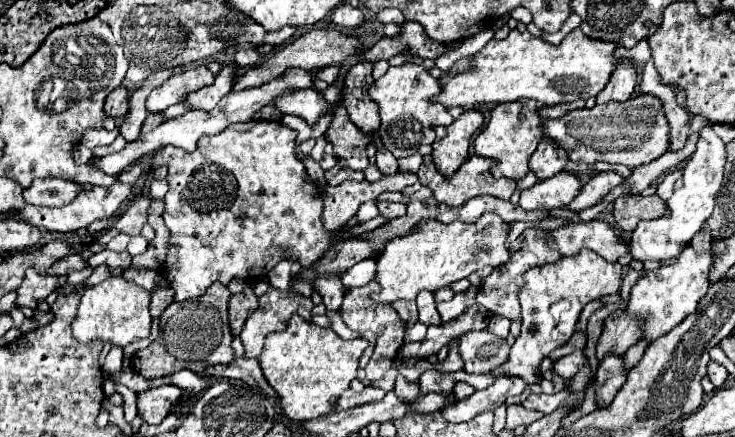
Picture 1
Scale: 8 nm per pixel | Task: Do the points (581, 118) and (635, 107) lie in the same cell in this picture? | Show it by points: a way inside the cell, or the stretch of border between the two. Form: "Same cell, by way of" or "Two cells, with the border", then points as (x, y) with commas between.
Same cell, by way of (609, 119)

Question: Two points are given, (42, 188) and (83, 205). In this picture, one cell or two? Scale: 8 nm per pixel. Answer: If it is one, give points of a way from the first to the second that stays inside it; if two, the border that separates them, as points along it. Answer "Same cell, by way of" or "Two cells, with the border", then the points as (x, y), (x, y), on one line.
Two cells, with the border (26, 204), (61, 208), (62, 206), (69, 205), (70, 202), (74, 201), (74, 198), (77, 198), (78, 194), (86, 191)

